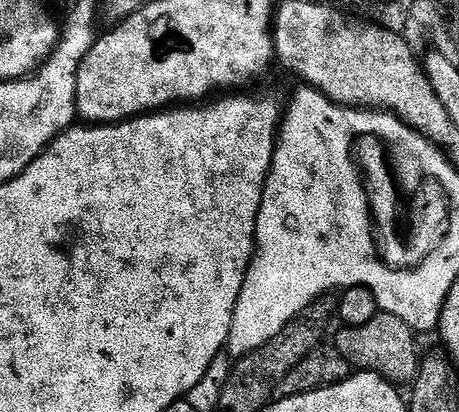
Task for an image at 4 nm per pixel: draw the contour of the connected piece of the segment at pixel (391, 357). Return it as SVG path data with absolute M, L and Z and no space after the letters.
M380 312L373 322L365 322L365 326L338 329L333 340L333 347L339 351L351 364L352 369L361 372L372 372L396 386L407 386L414 381L415 373L419 371L421 351L415 345L417 334L401 318L393 318L393 314Z

